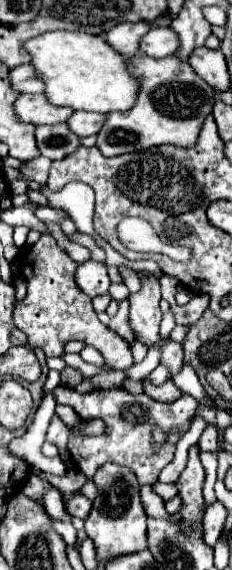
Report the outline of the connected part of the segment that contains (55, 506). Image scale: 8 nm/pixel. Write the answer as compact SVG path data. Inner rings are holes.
M49 486L45 490L45 508L47 508L47 514L57 518L57 520L63 520L63 522L69 522L71 516L65 512L63 508L63 502L61 502L61 492L55 488L55 486Z

